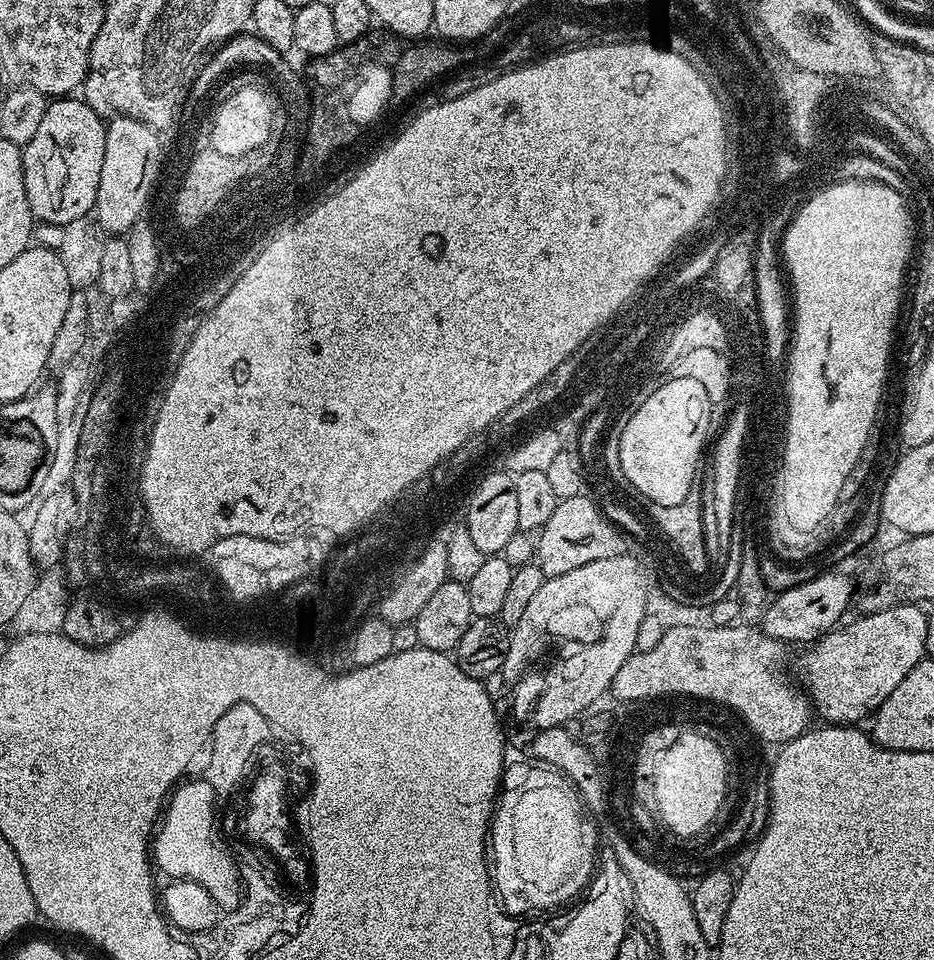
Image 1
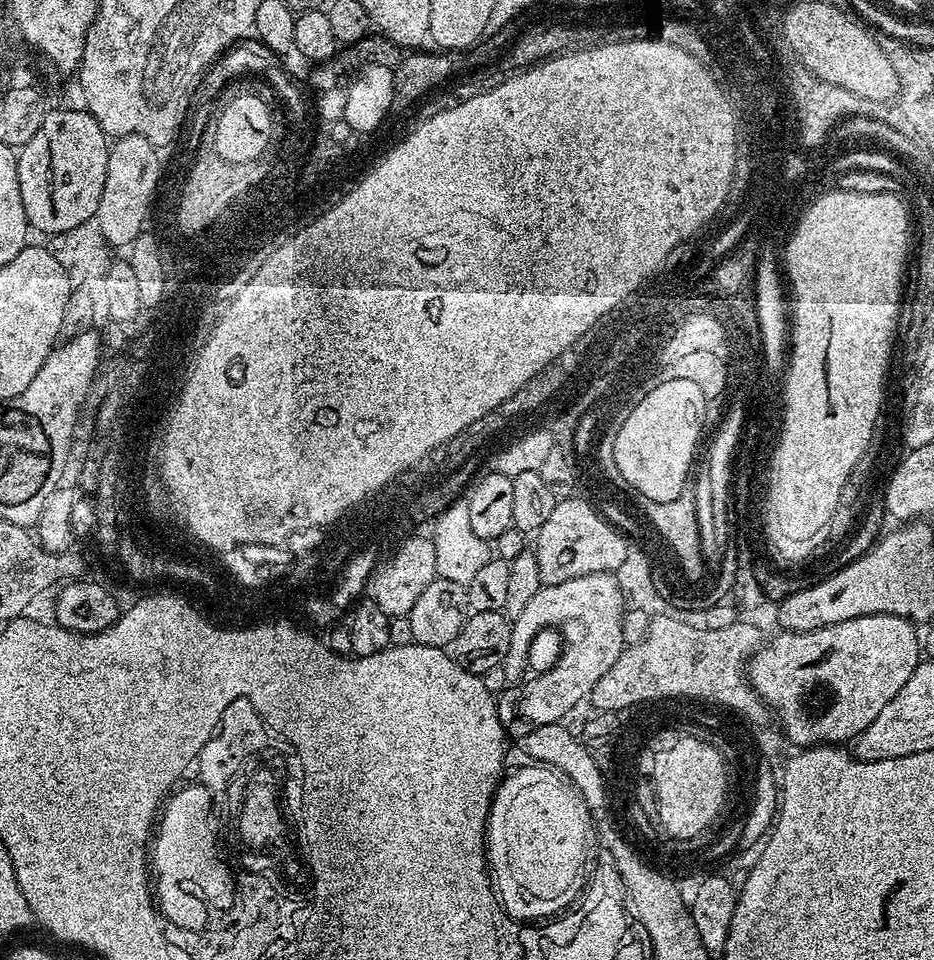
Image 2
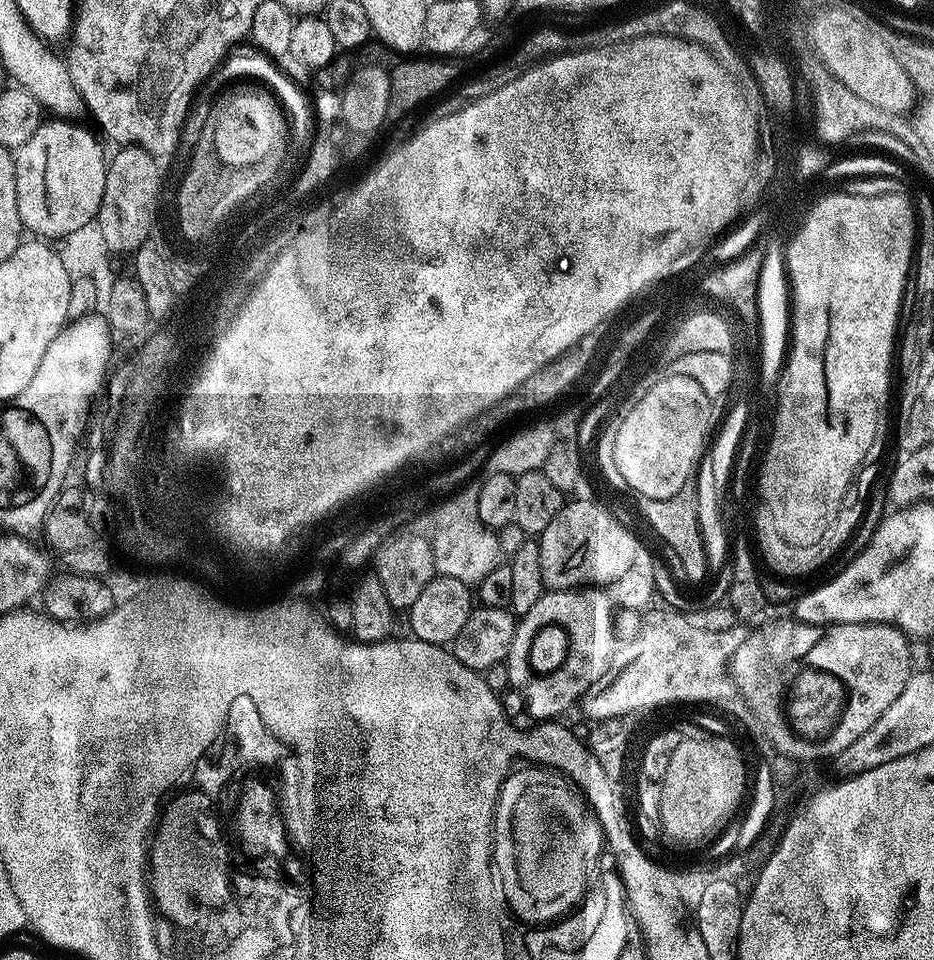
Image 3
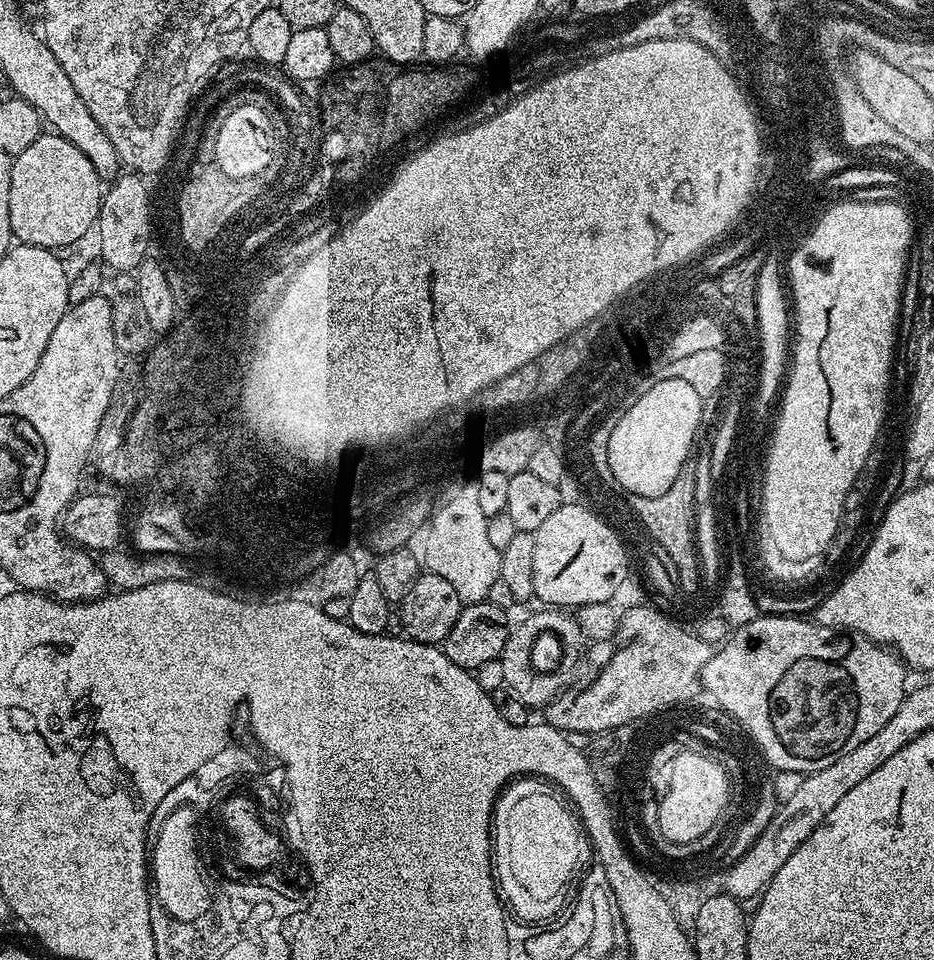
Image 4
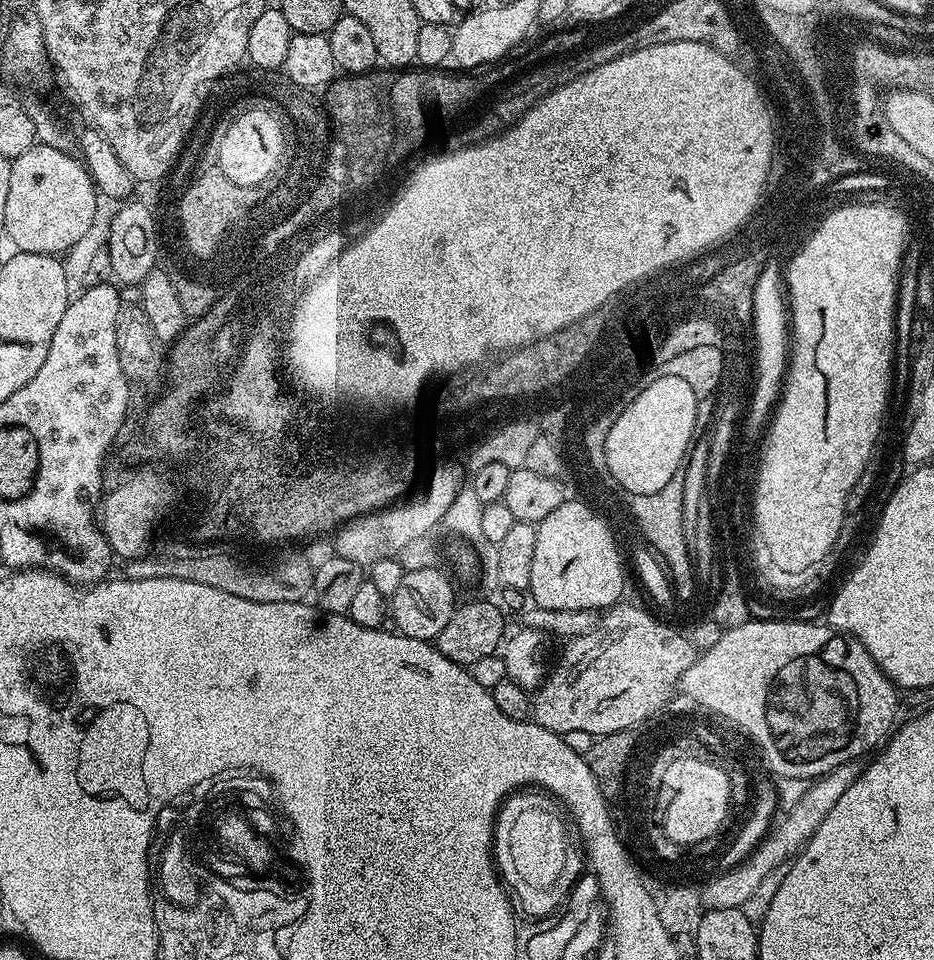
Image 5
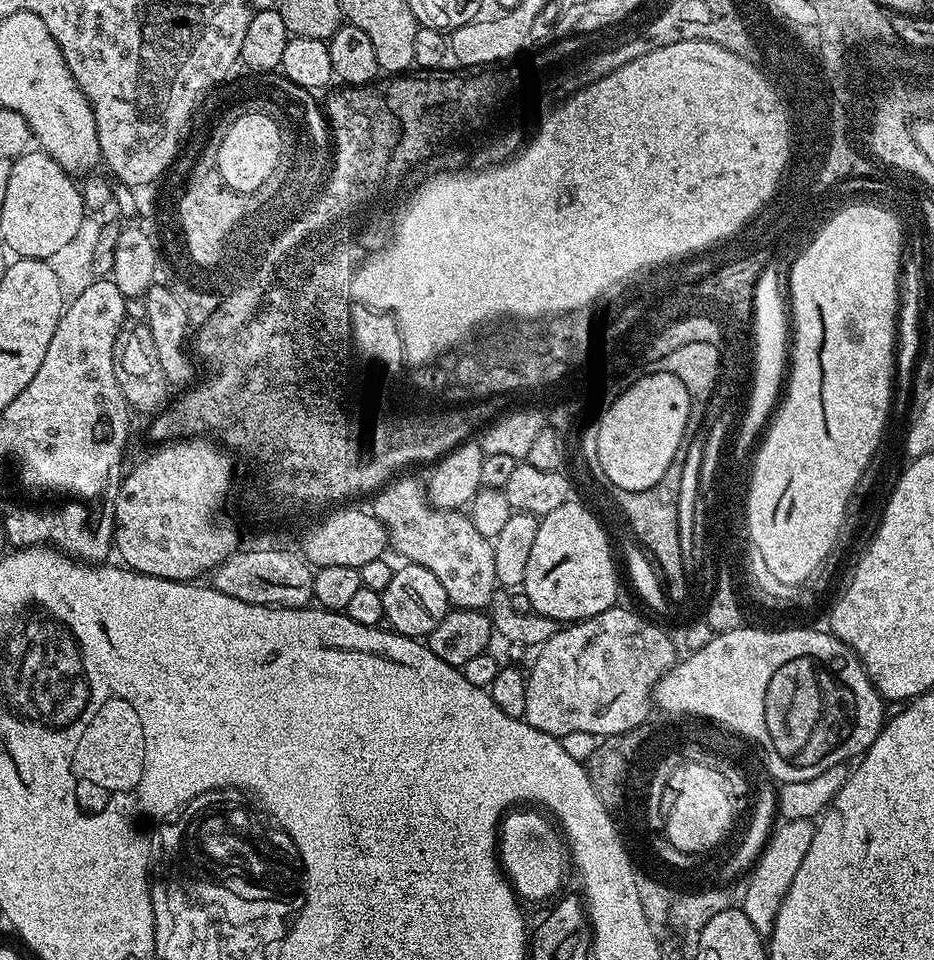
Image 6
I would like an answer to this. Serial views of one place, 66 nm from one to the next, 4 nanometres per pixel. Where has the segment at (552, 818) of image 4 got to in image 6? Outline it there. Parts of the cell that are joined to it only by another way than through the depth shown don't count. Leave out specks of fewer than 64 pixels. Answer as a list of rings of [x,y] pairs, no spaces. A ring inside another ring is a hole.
[[[532,808],[511,811],[501,819],[498,830],[498,835],[504,839],[506,864],[518,888],[528,896],[544,896],[550,890],[563,885],[564,870],[568,868],[565,841],[551,819],[542,815],[544,814]]]

